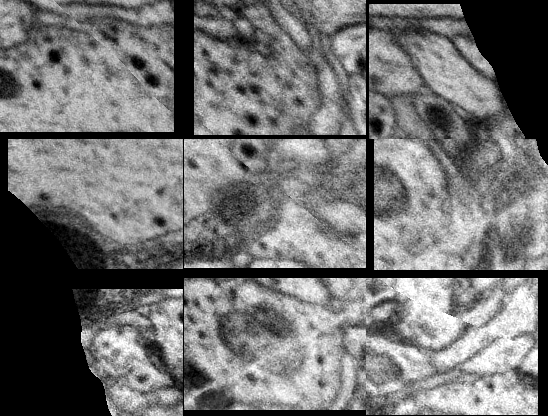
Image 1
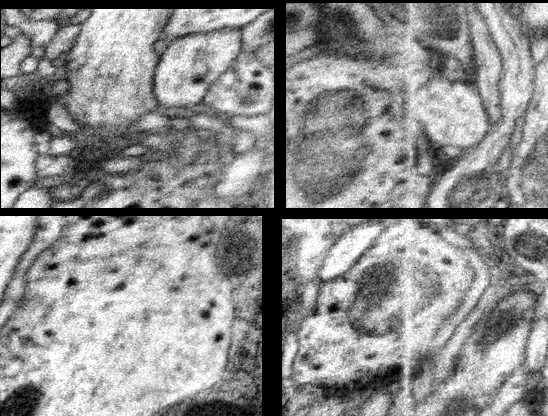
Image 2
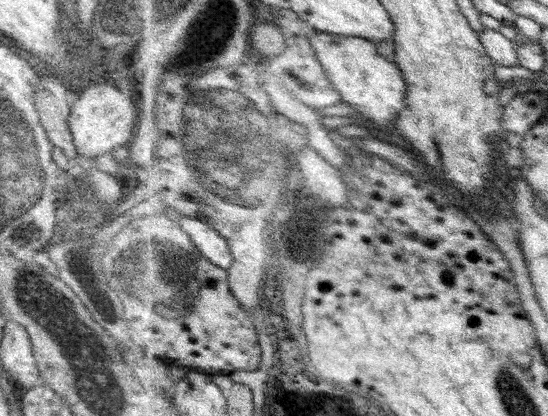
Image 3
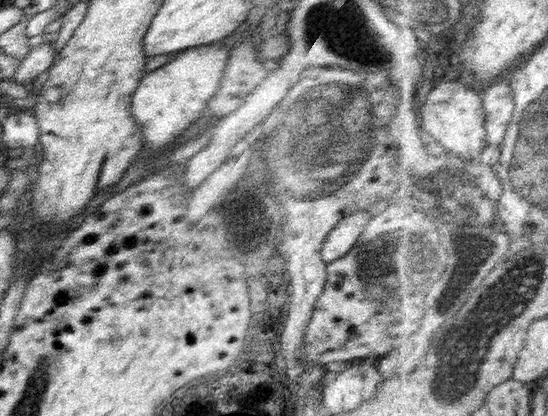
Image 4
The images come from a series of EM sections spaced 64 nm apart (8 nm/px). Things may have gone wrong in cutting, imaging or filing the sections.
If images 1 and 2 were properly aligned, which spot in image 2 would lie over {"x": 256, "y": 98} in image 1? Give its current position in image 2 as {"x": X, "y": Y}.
{"x": 177, "y": 188}

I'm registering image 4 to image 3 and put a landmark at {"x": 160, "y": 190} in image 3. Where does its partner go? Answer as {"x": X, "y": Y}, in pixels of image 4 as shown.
{"x": 393, "y": 183}

